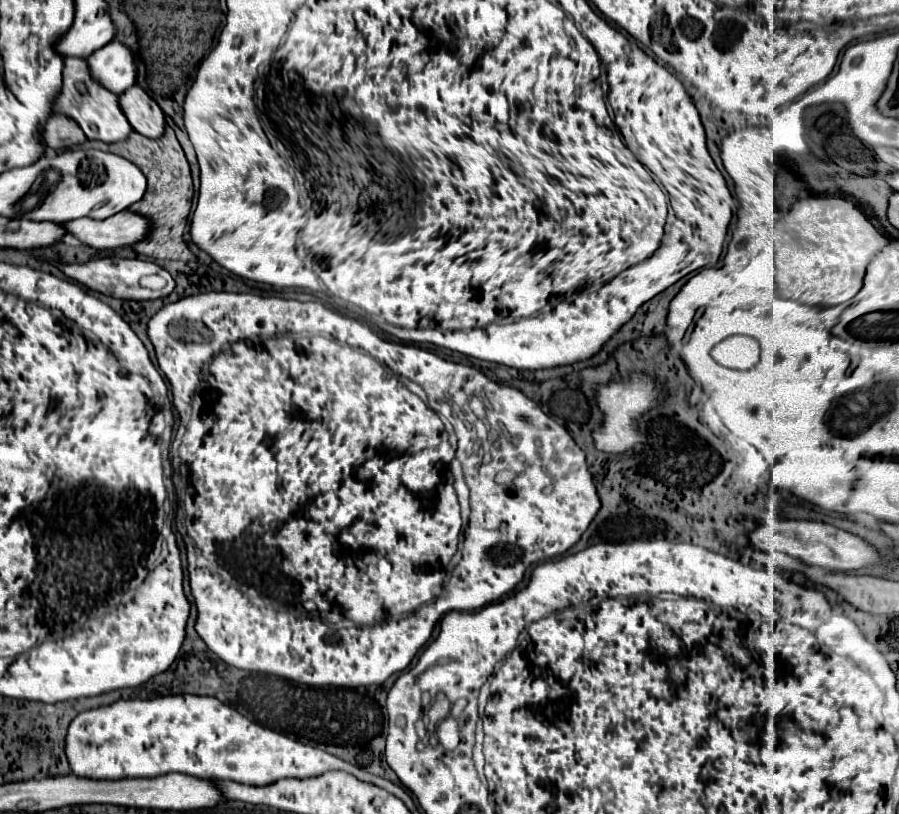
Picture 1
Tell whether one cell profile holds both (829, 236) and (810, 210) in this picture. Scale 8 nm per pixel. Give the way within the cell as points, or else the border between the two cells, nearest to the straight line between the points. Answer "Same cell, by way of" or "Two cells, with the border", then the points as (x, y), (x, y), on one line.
Same cell, by way of (819, 225)

